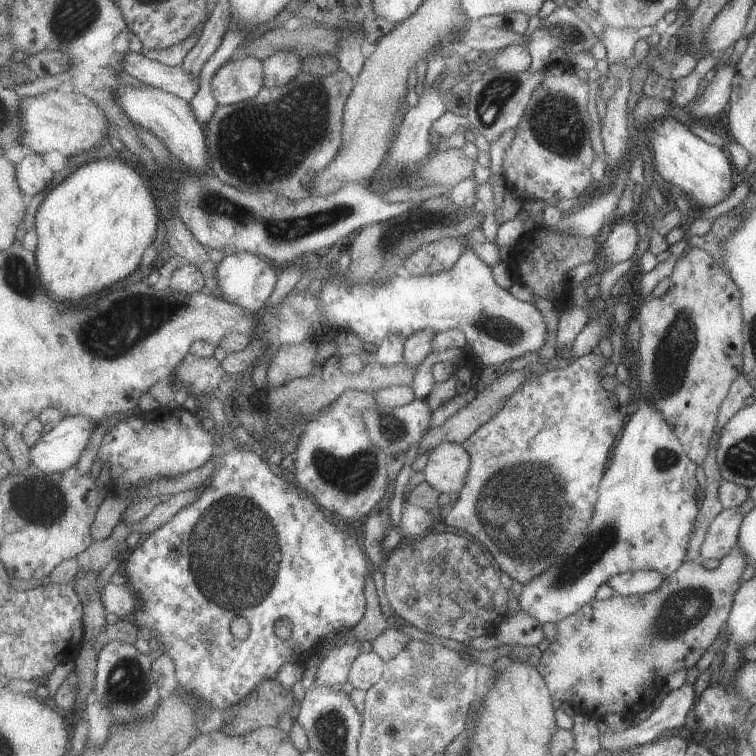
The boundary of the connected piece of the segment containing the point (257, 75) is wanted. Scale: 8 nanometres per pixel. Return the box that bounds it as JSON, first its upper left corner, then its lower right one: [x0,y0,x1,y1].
[213,55,267,105]

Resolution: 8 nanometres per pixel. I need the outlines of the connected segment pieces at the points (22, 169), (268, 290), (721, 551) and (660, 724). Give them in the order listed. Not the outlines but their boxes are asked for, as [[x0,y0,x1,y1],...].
[[18,152,56,195],[217,252,278,314],[701,507,745,560],[599,684,695,751]]

